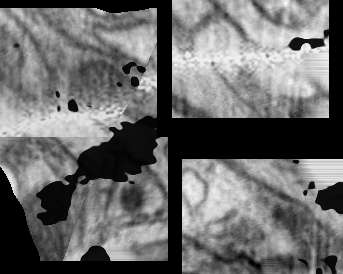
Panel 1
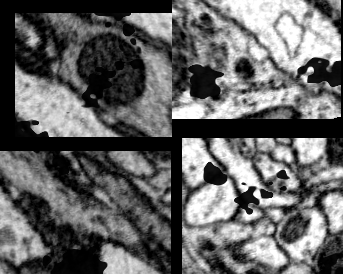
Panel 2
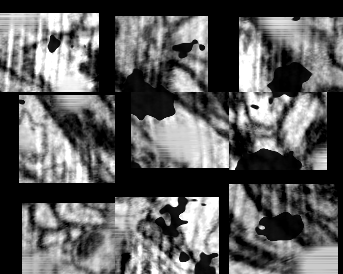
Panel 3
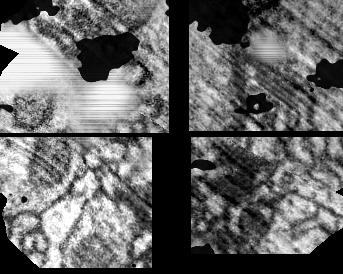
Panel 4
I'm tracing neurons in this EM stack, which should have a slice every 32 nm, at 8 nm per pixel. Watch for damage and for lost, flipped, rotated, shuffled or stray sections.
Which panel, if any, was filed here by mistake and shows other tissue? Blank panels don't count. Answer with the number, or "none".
4

